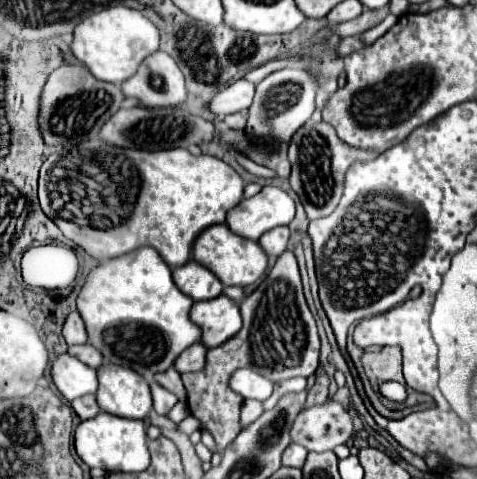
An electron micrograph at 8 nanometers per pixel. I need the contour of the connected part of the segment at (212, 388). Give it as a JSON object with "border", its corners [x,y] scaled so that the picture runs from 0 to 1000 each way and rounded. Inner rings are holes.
{"border":[[[595,524],[583,537],[562,578],[503,637],[503,653],[512,683],[499,691],[499,699],[491,699],[461,724],[436,729],[428,775],[382,783],[386,808],[394,816],[398,862],[423,879],[423,896],[436,896],[444,904],[457,946],[465,946],[507,900],[503,850],[512,833],[478,808],[478,787],[495,770],[528,766],[558,787],[579,787],[579,795],[591,795],[625,783],[650,787],[671,758],[671,704],[662,670],[633,612],[629,566],[612,524]]]}

